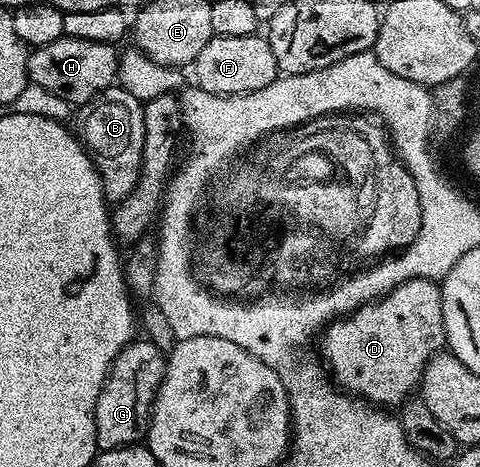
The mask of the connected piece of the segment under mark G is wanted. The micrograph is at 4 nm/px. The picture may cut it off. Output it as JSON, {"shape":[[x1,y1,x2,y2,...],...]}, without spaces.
{"shape":[[146,337,132,338,131,342,125,345,125,349,117,353,95,406,99,451,130,447,146,436,151,406,166,368,167,355]]}

